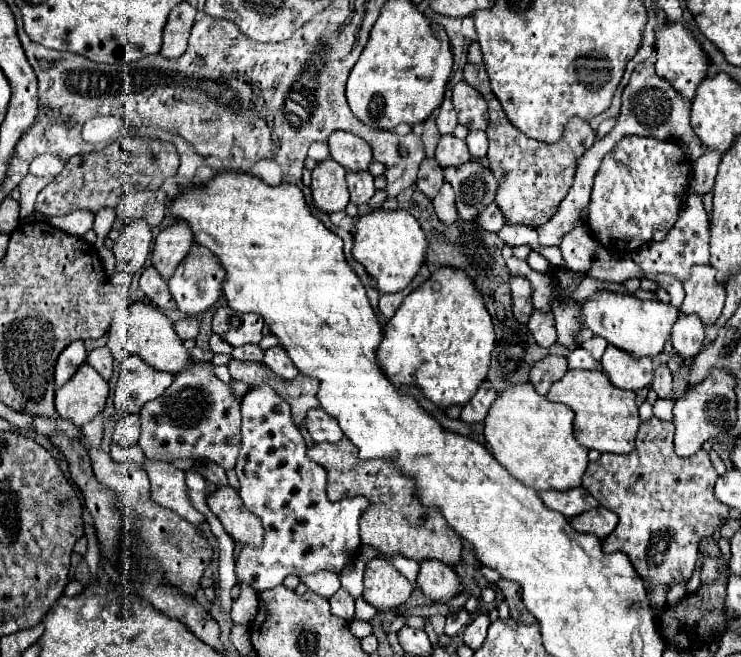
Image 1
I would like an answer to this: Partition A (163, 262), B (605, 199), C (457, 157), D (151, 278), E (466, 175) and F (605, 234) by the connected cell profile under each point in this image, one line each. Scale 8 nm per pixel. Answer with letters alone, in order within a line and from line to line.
A
B F
C
D
E

